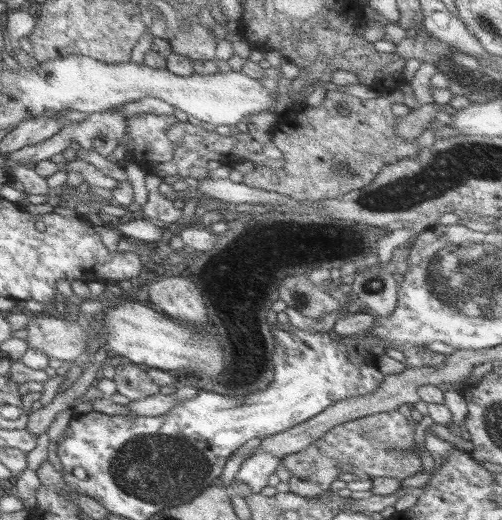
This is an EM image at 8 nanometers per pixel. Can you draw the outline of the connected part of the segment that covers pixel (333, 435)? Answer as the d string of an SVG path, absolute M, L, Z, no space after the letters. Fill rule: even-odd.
M400 411L382 412L342 423L312 445L320 447L324 455L335 458L339 464L348 463L362 470L366 479L387 477L402 481L423 471L421 458L427 450L416 443L414 428Z

